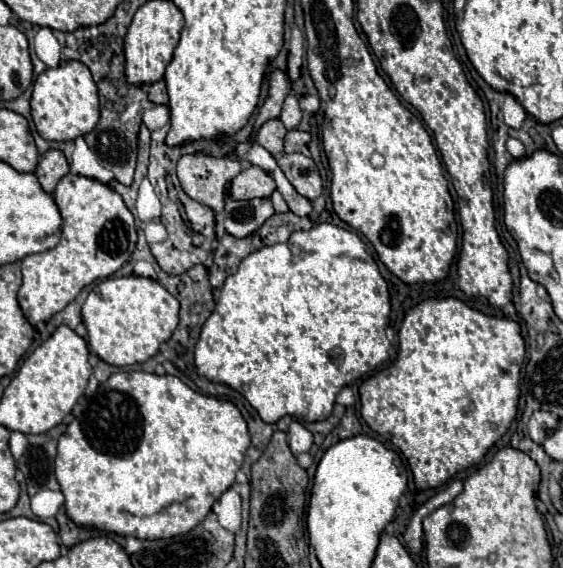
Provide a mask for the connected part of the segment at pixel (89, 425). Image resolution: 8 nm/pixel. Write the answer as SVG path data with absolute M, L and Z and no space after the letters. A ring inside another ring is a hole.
M131 371L131 373L113 373L105 383L99 385L95 397L89 403L89 409L73 419L67 427L67 431L59 437L59 451L55 461L55 475L61 485L61 491L65 495L65 509L67 515L79 525L79 527L97 527L101 531L111 531L125 537L137 537L137 539L169 539L173 535L181 535L185 531L191 531L197 523L205 519L205 515L211 511L213 503L219 499L221 493L225 493L235 483L235 473L243 465L245 451L251 444L250 435L247 433L247 423L241 415L241 411L231 401L221 401L215 397L201 395L187 387L179 377L175 375L155 375L145 371Z

